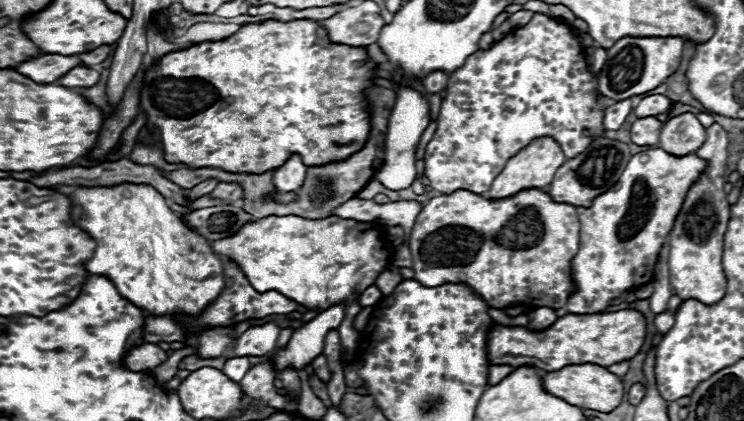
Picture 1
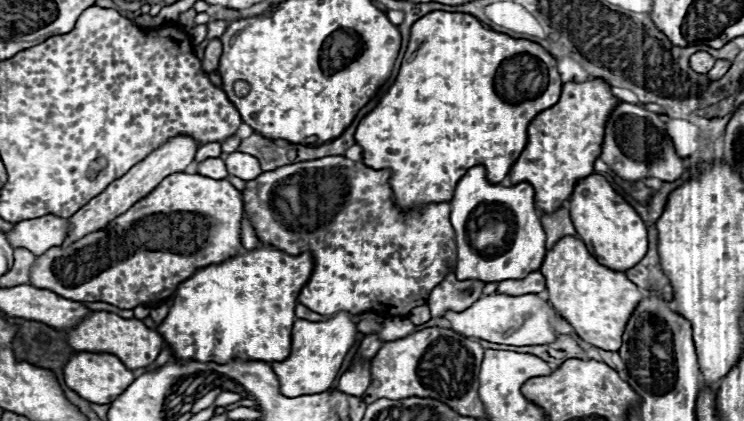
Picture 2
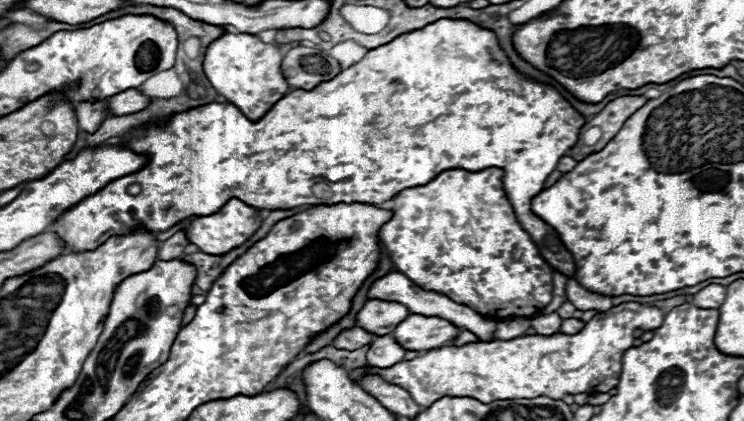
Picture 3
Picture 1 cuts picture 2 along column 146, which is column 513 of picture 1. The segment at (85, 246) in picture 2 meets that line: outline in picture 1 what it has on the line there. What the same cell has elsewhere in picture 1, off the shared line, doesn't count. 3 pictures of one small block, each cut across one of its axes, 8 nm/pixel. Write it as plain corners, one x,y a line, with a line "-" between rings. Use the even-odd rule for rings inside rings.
528,188
504,200
492,200
468,190
456,190
452,194
442,194
428,200
416,218
408,238
414,278
430,288
448,282
468,284
492,308
500,310
514,304
530,304
536,308
548,306
556,310
566,306
570,294
576,290
576,284
572,282
572,258
578,252
578,232
580,224
576,208
572,204
554,202
550,194
540,188

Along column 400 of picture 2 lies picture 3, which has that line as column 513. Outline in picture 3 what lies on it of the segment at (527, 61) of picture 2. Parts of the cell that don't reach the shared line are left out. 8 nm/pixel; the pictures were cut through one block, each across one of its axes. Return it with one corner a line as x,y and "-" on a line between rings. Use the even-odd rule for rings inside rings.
436,20
420,30
412,30
406,32
404,36
394,38
388,44
382,44
374,50
370,50
360,62
356,62
354,66
346,68
340,72
340,76
332,78
328,84
320,84
314,90
294,90
286,96
282,96
272,110
260,118
258,122
248,120
236,106
232,104
204,104
198,108
192,108
188,112
180,112
176,114
168,124
164,126
150,126
146,128
146,136
140,138
140,130
134,130
130,134
128,140
124,140
124,144
128,144
128,148
136,148
136,152
148,152
148,156
152,156
152,164
148,164
148,168
142,168
140,172
132,172
132,176
122,176
120,180
112,180
112,184
104,186
100,192
96,192
96,196
88,196
88,200
82,200
80,204
76,204
76,208
70,208
68,212
64,212
64,216
60,216
60,220
56,220
56,224
52,224
52,230
58,232
62,236
62,240
68,244
68,248
72,252
84,252
84,250
94,250
100,244
104,244
108,238
116,236
116,234
126,234
130,232
130,228
134,224
142,224
144,228
148,228
150,232
158,232
158,230
168,230
174,224
178,224
184,218
190,216
208,216
218,212
230,198
238,198
254,208
264,208
264,210
280,210
280,208
292,208
292,206
300,206
300,204
338,204
338,202
362,202
362,204
382,204
392,200
398,192
406,190
406,188
414,188
414,186
424,186
430,180
434,180
440,172
444,170
452,170
452,168
462,168
468,172
478,172
478,170
486,170
486,168
500,168
504,170
504,192
516,212
516,218
520,222
520,226
530,234
532,242
538,246
542,258
556,270
560,270
566,276
574,276
574,260
572,254
564,248
562,240
558,238
558,232
548,226
544,220
540,220
532,210
530,210
530,200
544,190
544,180
548,178
548,174
556,168
558,160
578,142
578,132
580,128
586,124
586,118
576,112
576,108
550,84
538,82
532,76
526,76
522,72
518,72
510,58
506,56
504,48
498,42
498,36
488,30
482,28
470,20
-
130,184
140,184
140,194
132,196
128,194
128,186

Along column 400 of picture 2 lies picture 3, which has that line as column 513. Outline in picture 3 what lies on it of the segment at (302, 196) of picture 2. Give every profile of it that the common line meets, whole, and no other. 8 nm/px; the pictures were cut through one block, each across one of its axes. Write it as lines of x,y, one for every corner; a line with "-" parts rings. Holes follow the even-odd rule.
446,170
424,186
408,188
392,198
392,220
380,228
380,240
394,268
424,290
434,290
450,300
470,306
478,314
496,318
534,316
552,302
552,268
540,256
536,244
522,230
514,208
502,190
502,170
478,172

